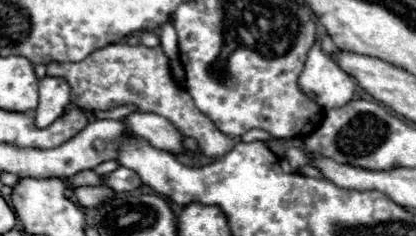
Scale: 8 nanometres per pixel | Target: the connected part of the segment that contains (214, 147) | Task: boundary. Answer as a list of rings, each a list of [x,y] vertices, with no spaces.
[[[112,43],[108,47],[96,49],[84,61],[78,61],[78,63],[56,63],[54,61],[54,63],[48,65],[48,75],[50,77],[62,77],[62,79],[68,81],[68,85],[70,85],[70,101],[82,111],[108,111],[108,109],[114,109],[114,107],[130,103],[132,107],[136,107],[136,111],[156,113],[156,115],[162,115],[162,117],[170,119],[186,137],[192,137],[192,139],[198,141],[200,151],[206,157],[222,157],[226,153],[226,135],[222,131],[218,131],[218,127],[204,113],[200,113],[196,109],[196,105],[194,105],[192,97],[188,95],[188,91],[184,87],[180,87],[172,79],[170,61],[164,55],[162,47],[148,49],[144,45],[132,47],[128,43]]]

